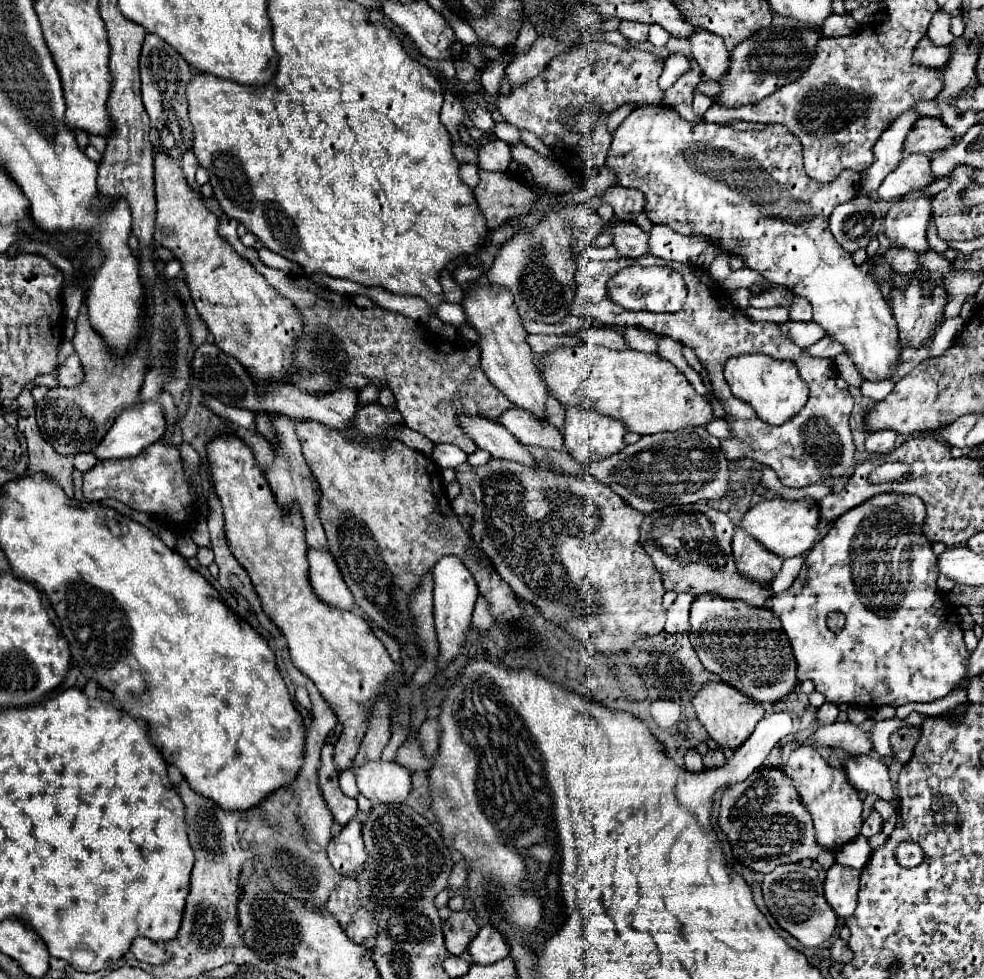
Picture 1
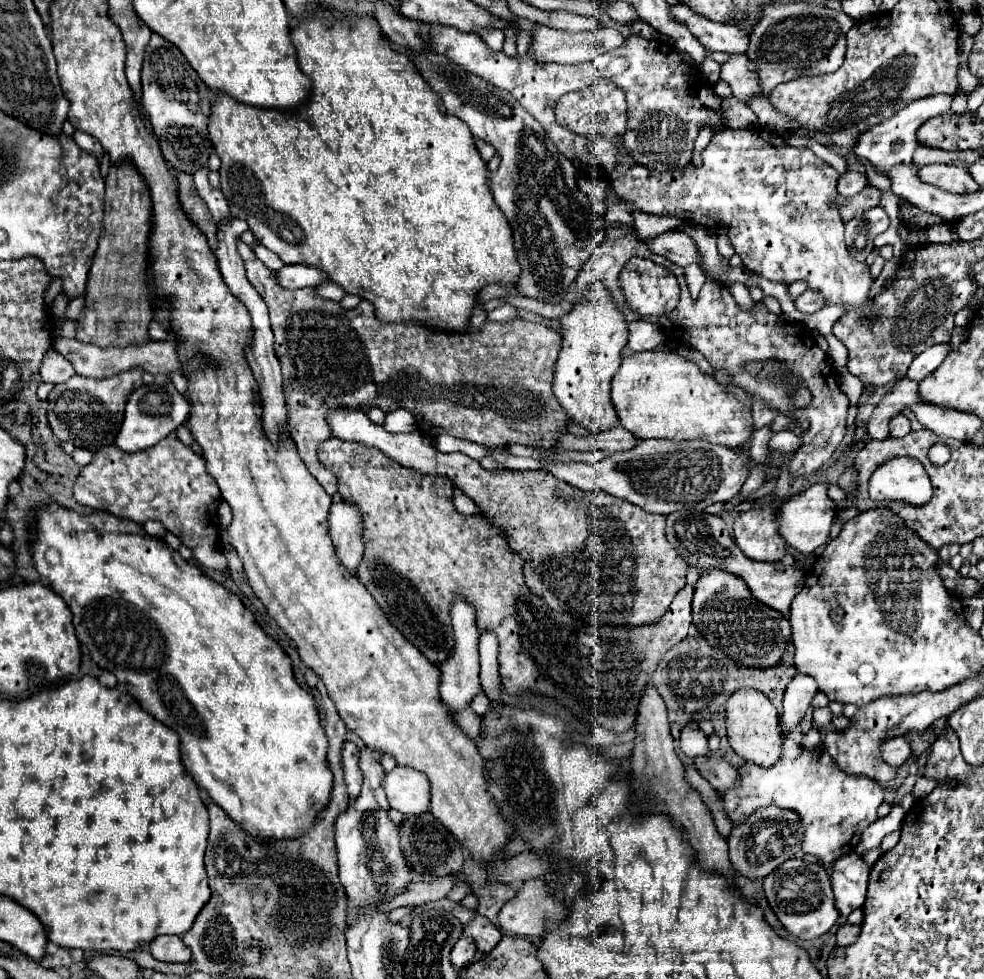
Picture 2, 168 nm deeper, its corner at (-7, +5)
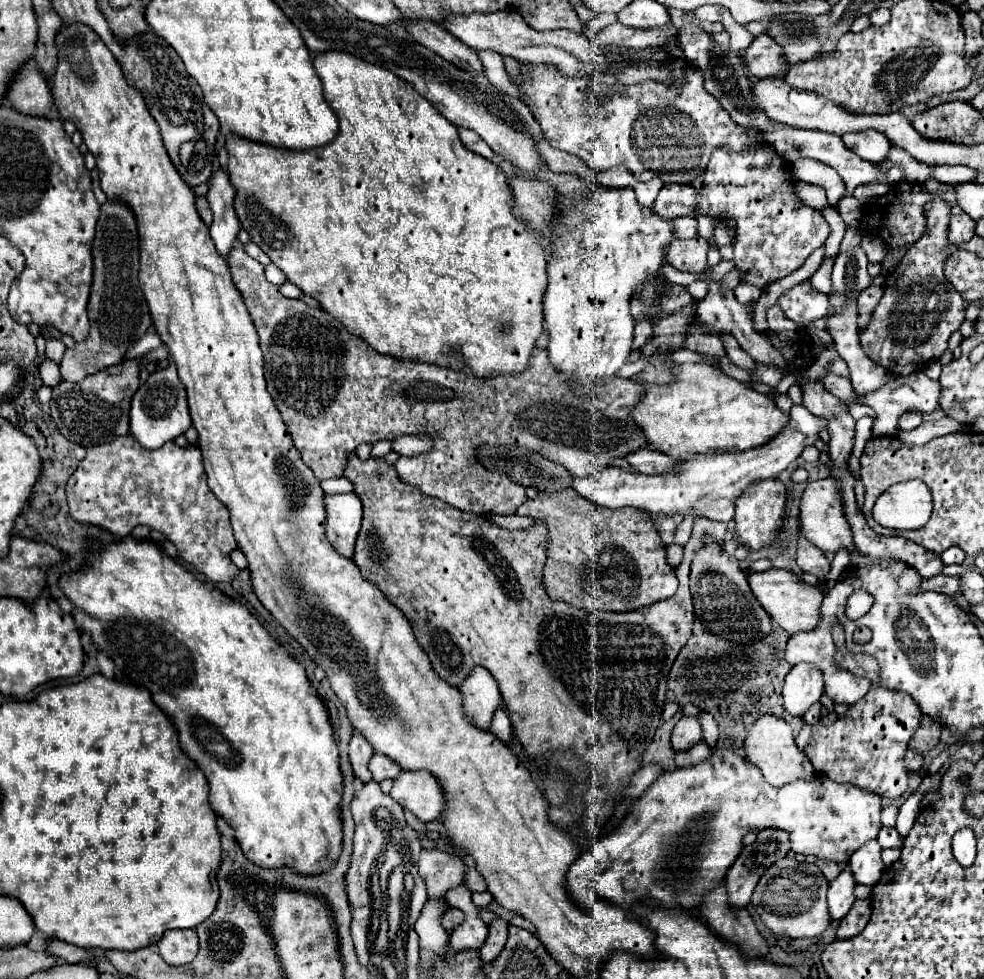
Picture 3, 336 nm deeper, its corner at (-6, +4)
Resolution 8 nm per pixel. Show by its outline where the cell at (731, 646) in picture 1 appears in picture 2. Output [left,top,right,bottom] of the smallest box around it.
[692,570,792,670]

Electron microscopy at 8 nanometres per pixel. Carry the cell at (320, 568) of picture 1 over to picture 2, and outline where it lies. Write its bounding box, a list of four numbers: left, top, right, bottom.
[328,502,362,572]

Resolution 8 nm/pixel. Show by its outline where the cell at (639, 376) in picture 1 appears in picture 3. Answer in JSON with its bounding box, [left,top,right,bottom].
[633,363,789,459]

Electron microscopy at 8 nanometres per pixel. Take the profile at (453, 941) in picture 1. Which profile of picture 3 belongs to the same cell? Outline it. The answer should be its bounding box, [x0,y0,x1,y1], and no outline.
[481,919,507,963]

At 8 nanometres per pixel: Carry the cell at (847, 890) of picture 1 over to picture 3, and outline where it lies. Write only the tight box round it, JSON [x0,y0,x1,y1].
[827,867,857,919]

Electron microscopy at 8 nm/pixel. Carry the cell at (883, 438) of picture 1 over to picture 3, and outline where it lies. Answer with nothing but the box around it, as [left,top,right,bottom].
[899,411,923,431]

